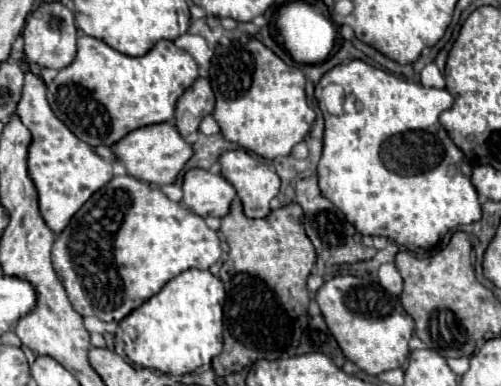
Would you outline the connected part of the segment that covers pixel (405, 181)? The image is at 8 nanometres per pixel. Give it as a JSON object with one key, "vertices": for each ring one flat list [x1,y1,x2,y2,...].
{"vertices":[[359,59,327,71,317,85,317,93,329,83,345,89,345,113,341,117,325,113,323,155,317,167,319,187,359,233,383,235,409,251,417,251,435,247,449,229,481,219,479,195,471,183,471,163,439,123,441,111,453,105,453,95,447,89,427,89]]}

